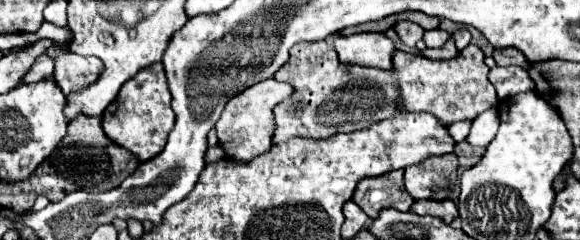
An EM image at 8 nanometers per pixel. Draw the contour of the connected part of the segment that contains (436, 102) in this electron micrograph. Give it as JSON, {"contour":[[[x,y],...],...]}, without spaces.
{"contour":[[[321,40],[321,42],[301,42],[291,48],[291,58],[289,62],[275,74],[277,80],[281,82],[291,82],[295,88],[295,94],[275,106],[275,124],[277,132],[273,136],[273,142],[287,142],[295,136],[301,138],[329,138],[339,132],[355,132],[359,128],[367,128],[375,122],[381,122],[385,118],[393,116],[393,108],[397,102],[397,92],[401,90],[401,104],[407,110],[425,110],[435,114],[445,126],[449,126],[455,120],[473,120],[481,112],[489,110],[497,102],[497,92],[493,84],[487,78],[489,66],[483,62],[483,52],[475,46],[469,44],[459,52],[457,58],[453,60],[429,60],[425,56],[415,56],[407,52],[395,52],[395,68],[385,72],[379,68],[363,68],[363,66],[349,66],[341,64],[337,60],[337,54],[331,46],[331,42]]]}

